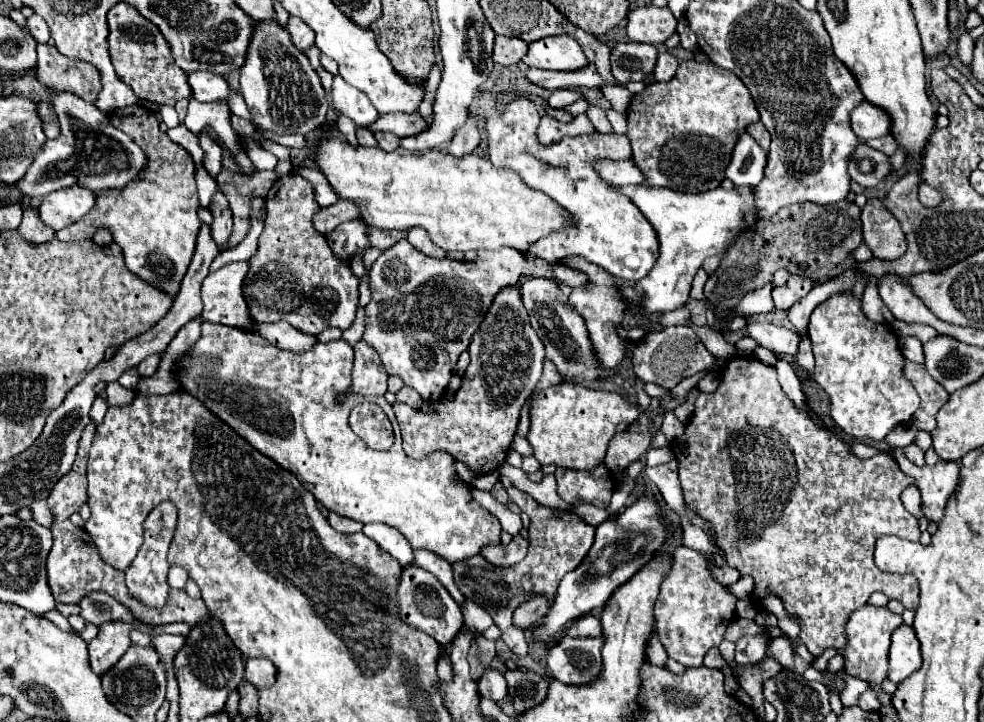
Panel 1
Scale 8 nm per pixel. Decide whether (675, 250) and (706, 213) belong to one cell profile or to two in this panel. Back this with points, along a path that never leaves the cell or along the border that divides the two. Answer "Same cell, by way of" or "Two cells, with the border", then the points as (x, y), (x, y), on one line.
Same cell, by way of (686, 234), (691, 227)

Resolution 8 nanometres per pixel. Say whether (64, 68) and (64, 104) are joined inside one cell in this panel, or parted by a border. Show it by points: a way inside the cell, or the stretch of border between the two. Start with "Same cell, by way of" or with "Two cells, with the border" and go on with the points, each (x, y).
Two cells, with the border (51, 95), (58, 92), (69, 92), (89, 103), (94, 103)

